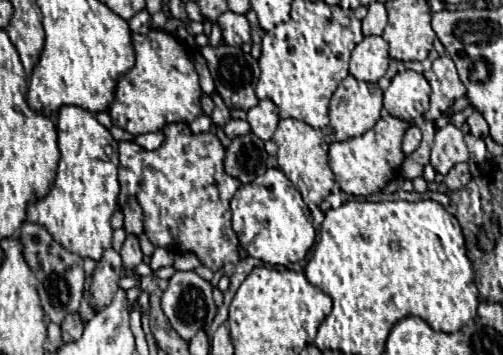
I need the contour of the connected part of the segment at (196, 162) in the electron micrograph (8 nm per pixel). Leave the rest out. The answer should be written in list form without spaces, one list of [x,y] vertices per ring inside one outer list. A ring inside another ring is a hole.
[[[168,124],[164,128],[166,140],[164,144],[148,152],[140,148],[136,142],[120,142],[120,166],[118,166],[118,180],[120,180],[120,204],[126,200],[126,192],[138,198],[144,210],[144,232],[154,246],[168,248],[172,252],[192,252],[198,260],[208,266],[210,270],[222,270],[224,264],[236,264],[240,260],[238,254],[238,238],[230,226],[230,198],[240,188],[240,182],[224,172],[224,146],[212,132],[192,134],[188,124]]]

